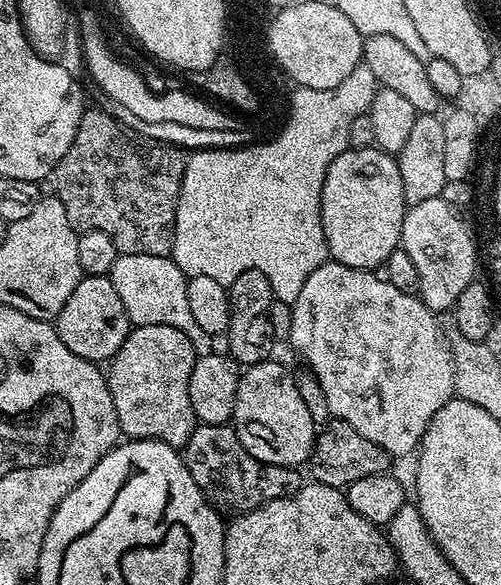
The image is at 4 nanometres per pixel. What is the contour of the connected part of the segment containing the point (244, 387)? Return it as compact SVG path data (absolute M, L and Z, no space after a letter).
M262 361L256 365L248 365L240 372L237 383L237 399L235 400L235 415L233 424L235 433L241 439L245 451L253 455L266 465L276 465L277 467L303 467L310 462L311 452L315 446L317 436L317 426L313 418L309 415L309 410L301 399L301 391L296 374L291 374L292 370L281 363Z

